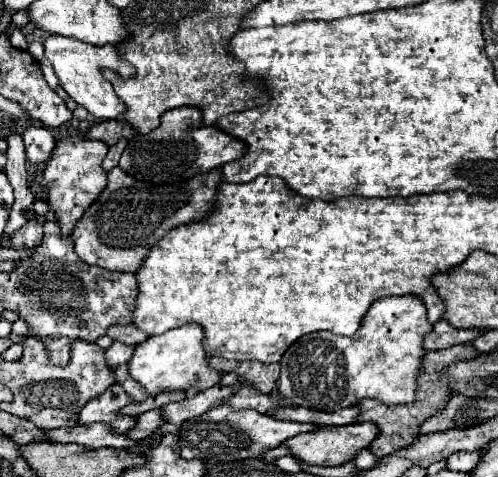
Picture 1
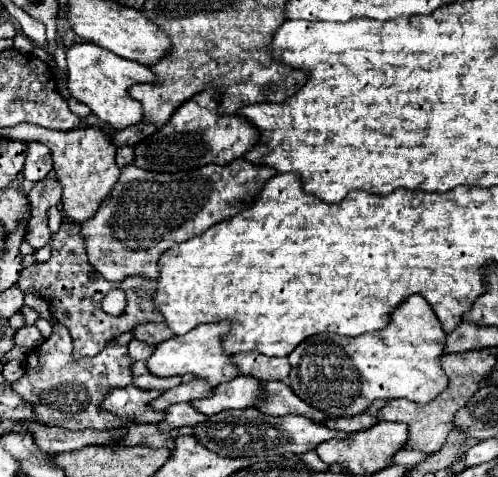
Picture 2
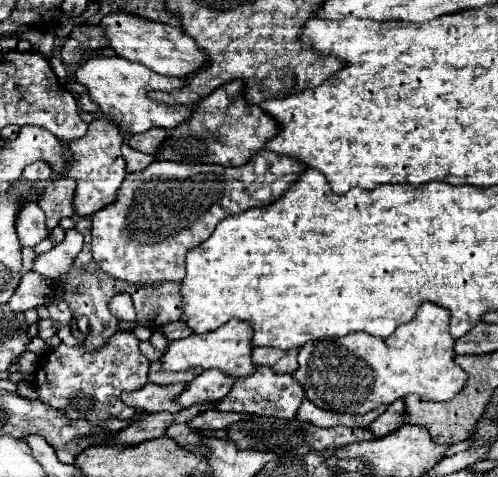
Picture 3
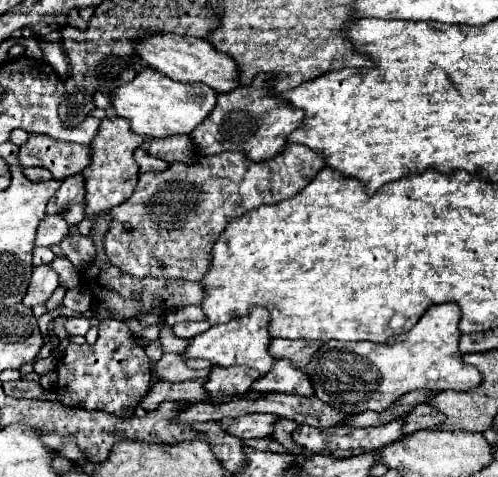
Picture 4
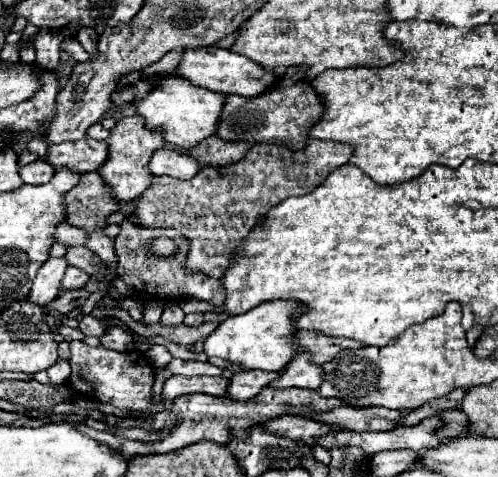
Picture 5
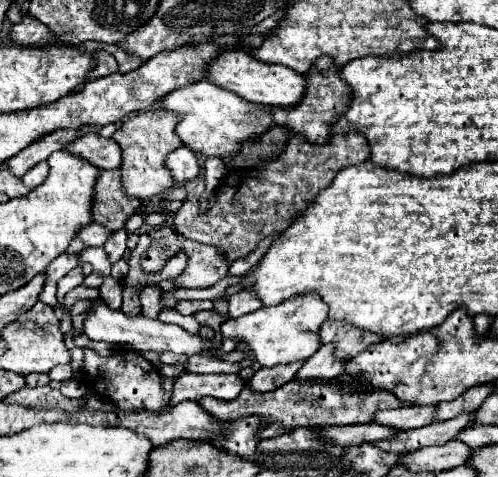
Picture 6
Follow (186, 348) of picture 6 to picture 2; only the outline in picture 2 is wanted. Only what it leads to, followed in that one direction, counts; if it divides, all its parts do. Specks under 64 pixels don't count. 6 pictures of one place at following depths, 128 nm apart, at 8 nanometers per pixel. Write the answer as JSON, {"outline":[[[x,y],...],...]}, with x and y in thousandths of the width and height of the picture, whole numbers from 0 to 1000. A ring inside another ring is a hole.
{"outline":[[[48,683],[48,688],[32,692],[28,704],[32,704],[28,725],[48,725],[48,730],[76,730],[80,713],[88,713],[72,683]]]}

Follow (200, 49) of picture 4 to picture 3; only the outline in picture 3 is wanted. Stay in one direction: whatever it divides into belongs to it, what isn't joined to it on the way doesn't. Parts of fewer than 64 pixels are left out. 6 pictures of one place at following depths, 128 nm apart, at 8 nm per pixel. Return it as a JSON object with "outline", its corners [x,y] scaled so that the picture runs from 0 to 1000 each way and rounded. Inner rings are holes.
{"outline":[[[229,25],[229,29],[209,34],[197,55],[209,63],[217,96],[237,117],[245,117],[253,126],[265,126],[265,130],[281,130],[293,143],[301,143],[317,155],[329,155],[329,159],[369,164],[382,151],[394,151],[414,130],[410,109],[394,96],[394,88],[382,75],[365,71],[361,59],[349,59],[349,55],[337,55],[337,50],[325,50],[325,46],[293,42],[293,38],[269,34],[269,29]]]}

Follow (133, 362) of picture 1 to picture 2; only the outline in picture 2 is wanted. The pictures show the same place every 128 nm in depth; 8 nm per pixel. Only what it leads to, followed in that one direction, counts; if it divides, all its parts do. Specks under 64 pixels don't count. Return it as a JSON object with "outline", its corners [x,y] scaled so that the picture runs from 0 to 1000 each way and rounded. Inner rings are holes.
{"outline":[[[402,679],[369,704],[345,704],[321,717],[305,746],[297,751],[297,776],[309,788],[337,792],[337,788],[369,788],[390,784],[394,792],[414,797],[422,809],[450,805],[478,788],[478,771],[462,759],[462,746],[450,746],[442,725],[442,704],[458,692],[458,679]]]}

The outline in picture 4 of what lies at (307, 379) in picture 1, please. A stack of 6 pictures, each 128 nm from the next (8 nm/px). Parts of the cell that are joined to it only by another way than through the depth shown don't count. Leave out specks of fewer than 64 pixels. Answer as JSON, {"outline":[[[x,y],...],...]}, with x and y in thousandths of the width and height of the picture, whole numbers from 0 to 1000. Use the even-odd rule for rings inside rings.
{"outline":[[[908,633],[900,637],[876,637],[863,642],[851,662],[835,675],[835,683],[807,700],[799,713],[755,721],[755,717],[683,717],[683,713],[659,713],[651,717],[639,738],[618,759],[614,784],[631,809],[631,826],[659,851],[695,864],[695,868],[723,868],[735,860],[775,860],[795,834],[827,822],[827,818],[916,818],[916,822],[940,822],[964,809],[968,788],[956,771],[932,767],[928,742],[920,734],[920,671],[924,671],[924,646]]]}

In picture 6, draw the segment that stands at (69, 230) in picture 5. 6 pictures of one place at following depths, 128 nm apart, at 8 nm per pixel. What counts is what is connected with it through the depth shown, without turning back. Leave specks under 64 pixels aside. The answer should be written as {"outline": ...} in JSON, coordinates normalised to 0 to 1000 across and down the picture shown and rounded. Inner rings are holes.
{"outline":[[[177,470],[165,482],[157,482],[153,499],[161,499],[173,516],[205,516],[221,491],[225,486],[217,486],[217,478],[201,470]]]}

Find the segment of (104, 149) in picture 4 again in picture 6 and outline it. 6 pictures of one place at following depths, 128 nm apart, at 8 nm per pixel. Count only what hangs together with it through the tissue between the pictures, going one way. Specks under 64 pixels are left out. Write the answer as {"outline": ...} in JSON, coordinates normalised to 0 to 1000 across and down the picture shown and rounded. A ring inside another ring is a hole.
{"outline":[[[297,231],[265,243],[229,277],[225,289],[245,310],[245,348],[241,348],[245,398],[257,411],[305,415],[329,407],[349,390],[349,373],[329,352],[329,327],[337,327],[337,319],[365,306],[361,289],[349,277],[349,264],[353,264],[353,243],[345,243],[345,235]]]}

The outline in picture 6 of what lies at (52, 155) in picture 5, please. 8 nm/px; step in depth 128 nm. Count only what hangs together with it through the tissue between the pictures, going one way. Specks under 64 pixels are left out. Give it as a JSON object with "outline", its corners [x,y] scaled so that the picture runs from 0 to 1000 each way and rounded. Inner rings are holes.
{"outline":[[[169,281],[133,306],[133,319],[181,340],[197,356],[225,356],[241,348],[241,310],[225,289]]]}

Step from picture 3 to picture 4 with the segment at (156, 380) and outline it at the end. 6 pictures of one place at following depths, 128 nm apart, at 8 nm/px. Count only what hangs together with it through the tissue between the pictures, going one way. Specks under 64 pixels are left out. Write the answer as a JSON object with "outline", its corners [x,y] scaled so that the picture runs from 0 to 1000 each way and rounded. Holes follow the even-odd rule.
{"outline":[[[329,742],[313,767],[309,767],[313,792],[333,797],[333,801],[369,801],[369,797],[410,797],[422,780],[414,776],[386,776],[373,767],[373,759],[361,755],[357,742]]]}

